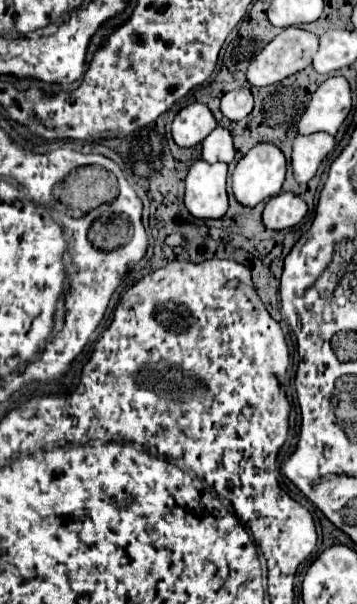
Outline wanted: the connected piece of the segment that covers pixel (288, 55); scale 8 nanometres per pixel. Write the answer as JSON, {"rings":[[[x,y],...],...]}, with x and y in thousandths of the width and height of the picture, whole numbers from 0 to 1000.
{"rings":[[[807,45],[796,48],[779,61],[768,61],[695,108],[689,114],[689,134],[706,144],[751,144],[768,137],[784,137],[790,131],[857,114],[874,104],[880,88],[891,84],[891,61],[868,51],[835,48],[835,45]]]}

